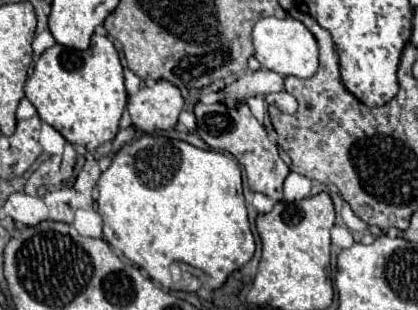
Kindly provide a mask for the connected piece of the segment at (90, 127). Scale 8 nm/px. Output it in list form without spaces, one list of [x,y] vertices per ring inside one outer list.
[[[93,35],[85,51],[53,45],[33,67],[25,83],[25,97],[35,105],[43,123],[59,131],[69,143],[81,145],[89,151],[111,141],[119,131],[119,119],[127,105],[127,91],[123,85],[121,57],[113,41],[105,35]]]

